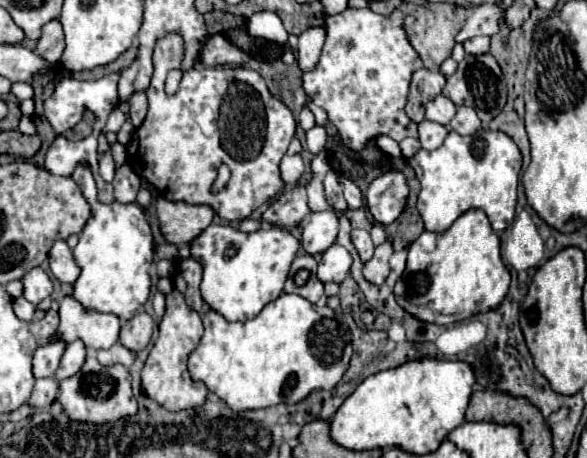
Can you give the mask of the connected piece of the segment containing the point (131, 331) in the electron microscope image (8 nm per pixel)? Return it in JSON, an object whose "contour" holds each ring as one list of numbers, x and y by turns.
{"contour":[[139,311,133,319,121,323,119,341,121,341,121,345,131,349,133,353,139,353,151,341,154,327,154,320,145,311]]}

